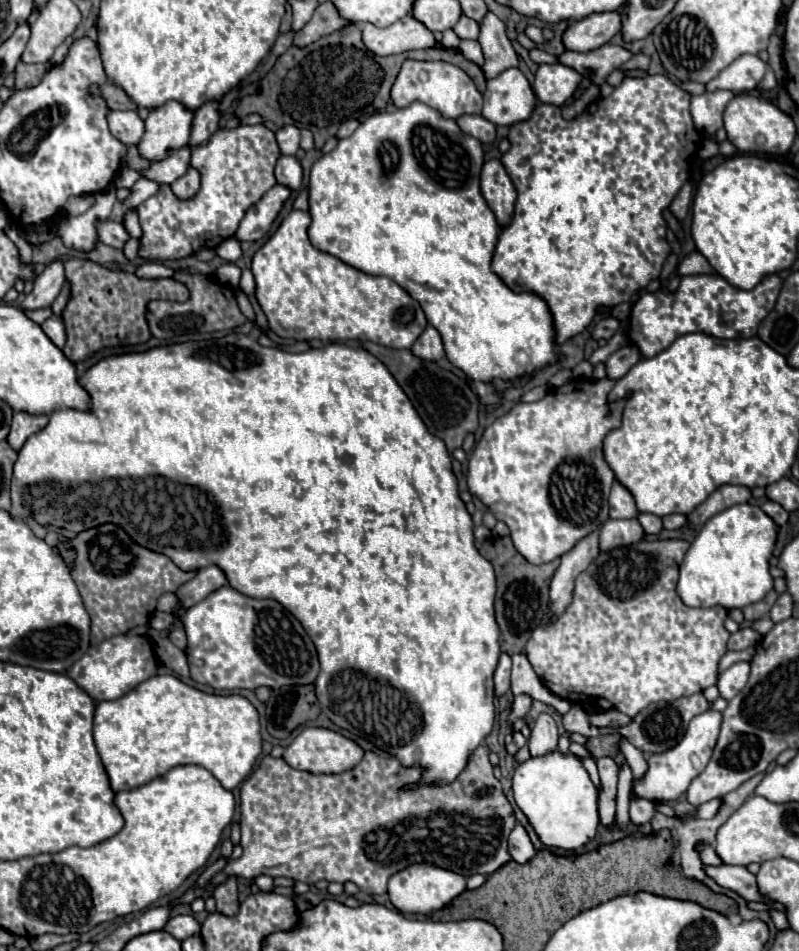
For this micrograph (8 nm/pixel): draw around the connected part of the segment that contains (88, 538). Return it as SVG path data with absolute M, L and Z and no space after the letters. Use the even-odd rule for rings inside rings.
M114 524L90 528L66 546L74 546L78 552L72 578L92 620L92 646L98 646L98 642L104 642L106 638L124 634L128 628L148 624L150 614L156 610L156 600L166 592L176 592L178 586L196 574L180 570L164 554L138 546L120 526Z

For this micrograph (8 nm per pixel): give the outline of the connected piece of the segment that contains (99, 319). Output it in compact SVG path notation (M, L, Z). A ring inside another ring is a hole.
M72 260L64 262L66 278L70 280L70 300L62 312L66 326L66 346L64 356L72 362L88 358L92 352L106 346L134 346L150 338L146 326L146 304L150 300L174 300L184 302L190 292L184 284L174 278L162 280L140 280L130 272L112 272L102 268L92 260Z

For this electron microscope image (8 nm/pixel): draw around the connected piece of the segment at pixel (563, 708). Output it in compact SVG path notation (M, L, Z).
M524 654L512 656L512 694L530 694L534 700L539 700L554 707L560 714L570 710L570 702L550 692L534 674L530 662L526 662Z

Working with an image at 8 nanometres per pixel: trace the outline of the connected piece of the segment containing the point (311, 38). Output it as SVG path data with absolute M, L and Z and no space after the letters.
M324 2L322 6L316 8L310 22L302 30L296 32L294 44L296 46L308 46L310 42L316 42L322 36L338 32L342 26L346 26L346 20L342 20L338 16L338 10L334 10L334 6L330 2Z

